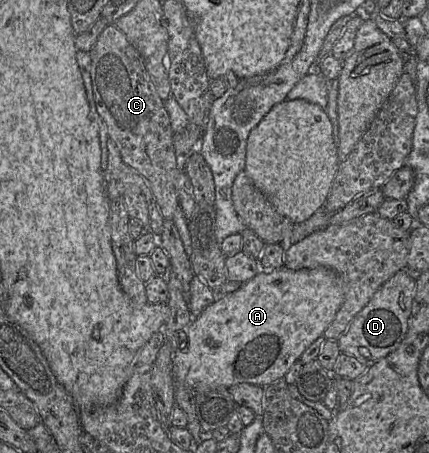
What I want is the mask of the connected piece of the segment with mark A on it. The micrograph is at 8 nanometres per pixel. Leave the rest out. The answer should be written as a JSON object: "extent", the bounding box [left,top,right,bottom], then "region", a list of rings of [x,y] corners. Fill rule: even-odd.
{"extent":[172,266,344,390],"region":[[[284,266],[274,269],[273,271],[264,271],[256,274],[253,278],[248,280],[245,283],[242,283],[241,287],[233,292],[229,292],[226,295],[224,295],[222,298],[215,300],[212,304],[208,305],[202,313],[195,317],[193,321],[188,325],[187,328],[187,337],[188,337],[188,344],[184,349],[177,350],[173,352],[173,358],[172,358],[172,364],[173,364],[173,377],[174,377],[174,390],[175,390],[175,381],[182,383],[184,385],[189,386],[190,388],[194,388],[196,386],[224,386],[224,387],[230,387],[235,384],[239,383],[250,383],[258,386],[265,386],[268,385],[280,378],[283,378],[284,375],[288,372],[290,367],[294,364],[294,362],[300,358],[301,354],[305,351],[305,349],[311,345],[316,339],[318,339],[320,336],[323,335],[324,331],[327,329],[327,327],[331,324],[331,322],[334,320],[335,315],[337,311],[339,310],[340,306],[342,305],[344,301],[344,284],[341,280],[341,278],[331,269],[319,266],[312,269],[300,269],[300,270],[291,270]]]}

